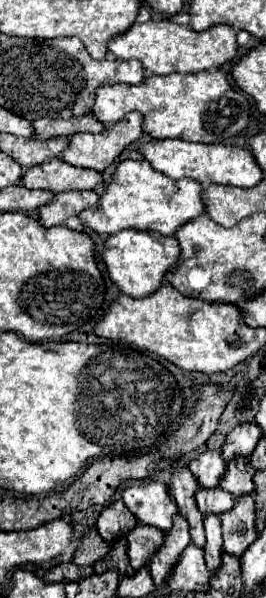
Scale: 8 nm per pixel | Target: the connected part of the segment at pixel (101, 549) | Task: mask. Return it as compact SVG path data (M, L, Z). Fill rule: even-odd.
M90 529L84 537L82 537L82 545L74 555L74 565L78 567L90 567L94 563L98 563L100 559L106 559L110 547L108 543L104 543L104 539L100 539L96 529Z

